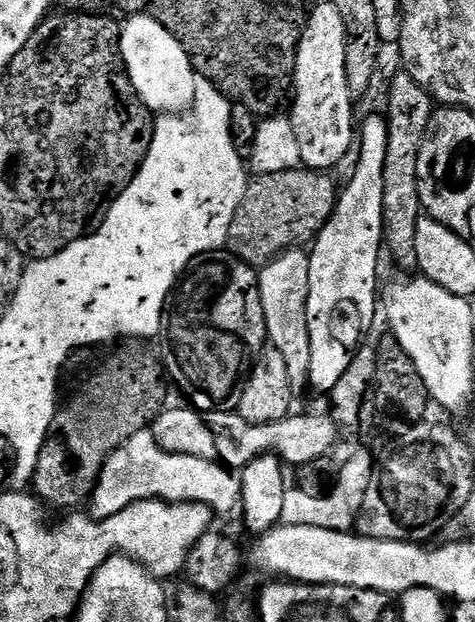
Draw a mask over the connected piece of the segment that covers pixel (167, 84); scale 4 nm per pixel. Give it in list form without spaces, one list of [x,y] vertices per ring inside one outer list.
[[[131,16],[121,29],[121,57],[139,98],[153,114],[185,114],[199,96],[199,77],[183,46],[155,18]]]

